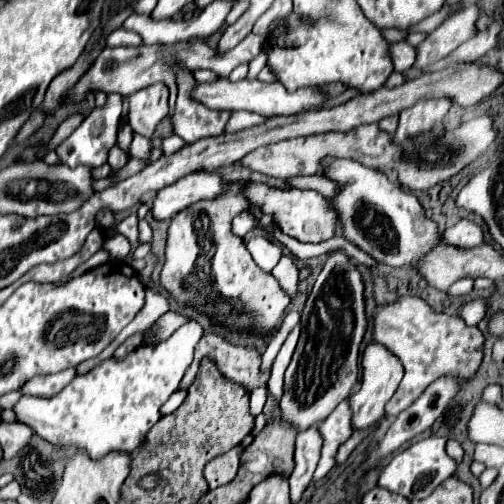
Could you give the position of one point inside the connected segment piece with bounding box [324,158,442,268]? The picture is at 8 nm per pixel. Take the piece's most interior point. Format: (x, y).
(389, 224)

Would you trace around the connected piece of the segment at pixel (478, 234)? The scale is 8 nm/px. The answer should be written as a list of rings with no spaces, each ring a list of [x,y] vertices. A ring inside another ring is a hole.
[[[464,218],[444,232],[444,240],[456,248],[474,248],[484,244],[484,234],[478,224]]]

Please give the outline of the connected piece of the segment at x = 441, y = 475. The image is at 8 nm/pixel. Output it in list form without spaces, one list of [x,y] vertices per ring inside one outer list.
[[[428,436],[428,438],[414,442],[406,450],[394,454],[392,460],[388,462],[388,466],[382,468],[378,486],[386,488],[394,494],[400,494],[408,500],[422,500],[422,498],[430,496],[434,492],[434,488],[438,488],[446,478],[450,478],[454,474],[454,470],[456,470],[456,462],[446,454],[446,438]]]

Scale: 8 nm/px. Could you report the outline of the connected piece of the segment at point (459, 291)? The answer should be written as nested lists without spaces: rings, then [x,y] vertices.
[[[462,278],[458,282],[454,282],[450,288],[448,288],[448,294],[450,296],[466,296],[472,292],[472,286],[474,286],[474,280],[472,278]]]

